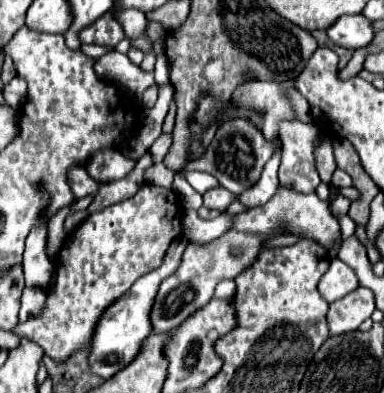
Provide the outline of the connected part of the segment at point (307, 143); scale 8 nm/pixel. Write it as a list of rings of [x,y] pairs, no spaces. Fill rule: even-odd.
[[[281,120],[279,134],[283,142],[279,182],[299,192],[315,192],[321,184],[313,158],[313,148],[319,138],[317,126],[313,122],[303,124],[295,120]]]

